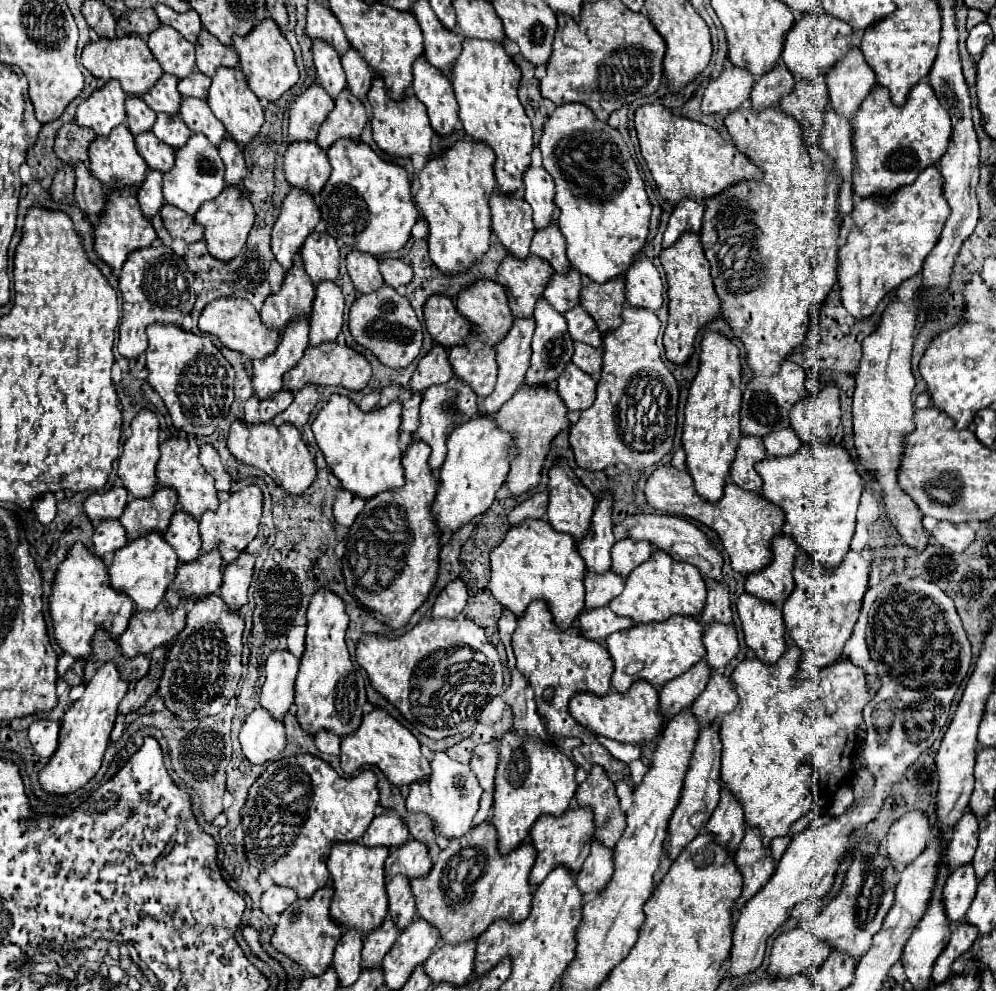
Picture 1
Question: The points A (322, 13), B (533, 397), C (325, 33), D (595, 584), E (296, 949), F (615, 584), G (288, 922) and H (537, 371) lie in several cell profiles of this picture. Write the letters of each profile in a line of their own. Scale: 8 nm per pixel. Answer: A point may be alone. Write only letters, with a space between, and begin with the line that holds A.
A C
B
D F
E G
H

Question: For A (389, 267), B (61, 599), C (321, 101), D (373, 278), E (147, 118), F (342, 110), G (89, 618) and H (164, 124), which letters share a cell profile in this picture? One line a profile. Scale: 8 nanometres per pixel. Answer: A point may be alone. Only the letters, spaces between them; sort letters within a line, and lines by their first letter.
A
B G
C
D
E
F
H

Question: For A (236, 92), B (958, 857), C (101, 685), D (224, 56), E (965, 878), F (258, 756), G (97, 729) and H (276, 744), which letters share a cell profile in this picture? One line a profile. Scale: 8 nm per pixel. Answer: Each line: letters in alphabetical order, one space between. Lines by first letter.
A
B
C G
D
E
F H

